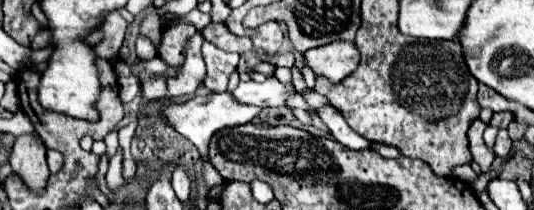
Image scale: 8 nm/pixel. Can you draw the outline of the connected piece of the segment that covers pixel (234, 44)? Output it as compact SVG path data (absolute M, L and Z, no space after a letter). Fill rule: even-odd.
M210 22L204 30L202 30L202 36L204 40L212 42L214 46L218 46L220 50L224 52L236 52L236 54L244 54L246 50L250 50L252 42L250 38L240 38L240 36L234 36L226 24L216 24L216 22Z

